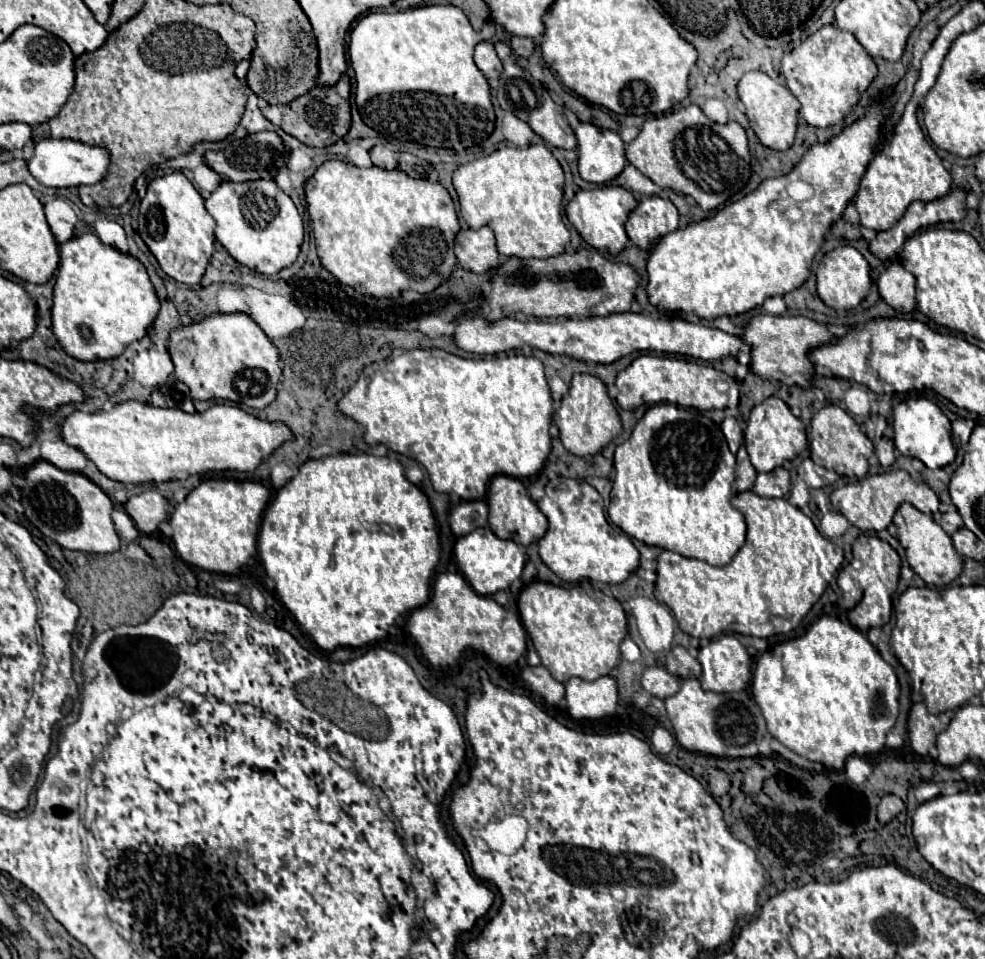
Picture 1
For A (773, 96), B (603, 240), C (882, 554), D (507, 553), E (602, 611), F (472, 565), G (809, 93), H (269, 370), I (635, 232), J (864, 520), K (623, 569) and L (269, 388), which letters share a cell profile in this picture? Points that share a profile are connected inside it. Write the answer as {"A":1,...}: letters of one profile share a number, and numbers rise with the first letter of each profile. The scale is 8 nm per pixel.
{"A":1,"B":2,"C":3,"D":4,"E":5,"F":4,"G":6,"H":7,"I":8,"J":9,"K":10,"L":7}

